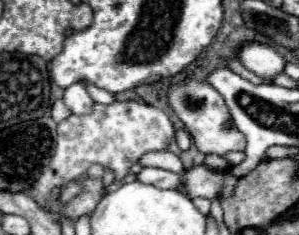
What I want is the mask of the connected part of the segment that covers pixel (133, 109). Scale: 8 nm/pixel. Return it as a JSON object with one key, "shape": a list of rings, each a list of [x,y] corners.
{"shape":[[[116,101],[112,105],[94,105],[90,115],[70,115],[58,125],[58,147],[42,177],[30,187],[30,195],[38,205],[46,205],[54,187],[62,187],[68,181],[82,177],[92,163],[100,163],[116,173],[116,181],[128,175],[128,169],[140,159],[140,155],[156,149],[166,149],[174,137],[174,127],[168,115],[140,101]]]}

